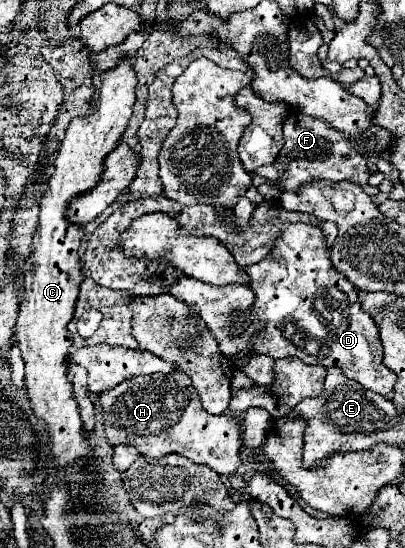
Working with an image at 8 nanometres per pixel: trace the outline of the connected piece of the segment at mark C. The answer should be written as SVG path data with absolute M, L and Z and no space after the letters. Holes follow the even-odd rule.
M122 59L118 67L112 71L106 73L96 71L92 77L92 87L96 89L96 95L92 99L94 113L90 117L78 117L68 125L52 173L48 177L48 189L44 191L38 205L40 223L32 237L34 251L30 253L28 263L22 269L24 293L20 301L20 315L16 321L18 347L26 363L26 377L24 377L26 391L36 417L48 423L48 431L52 435L52 455L56 457L54 463L58 467L68 467L76 459L80 457L90 459L92 455L92 449L84 439L78 405L74 399L72 383L66 373L68 371L66 359L72 347L66 325L74 317L80 283L84 279L82 261L78 255L84 237L82 225L96 219L108 205L116 201L116 197L122 191L128 189L140 165L138 153L130 149L126 143L120 143L120 137L128 127L128 119L134 107L136 75L132 71L130 59ZM110 151L112 155L108 155ZM66 209L68 209L68 217L66 217Z

